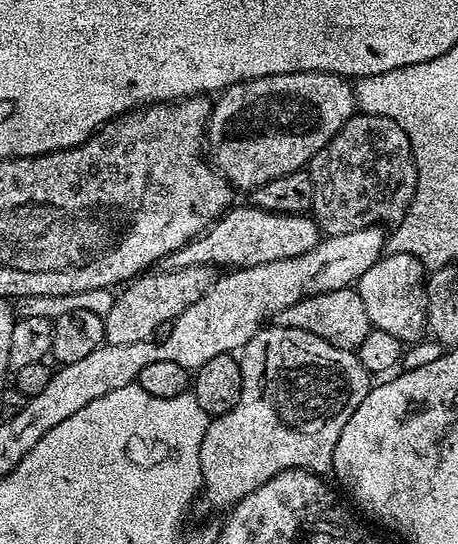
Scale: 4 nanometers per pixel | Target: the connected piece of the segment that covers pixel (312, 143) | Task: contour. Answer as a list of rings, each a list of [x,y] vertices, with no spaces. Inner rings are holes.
[[[298,71],[243,81],[215,98],[206,130],[206,157],[233,190],[251,191],[278,175],[301,172],[357,109],[353,82],[333,73]]]

